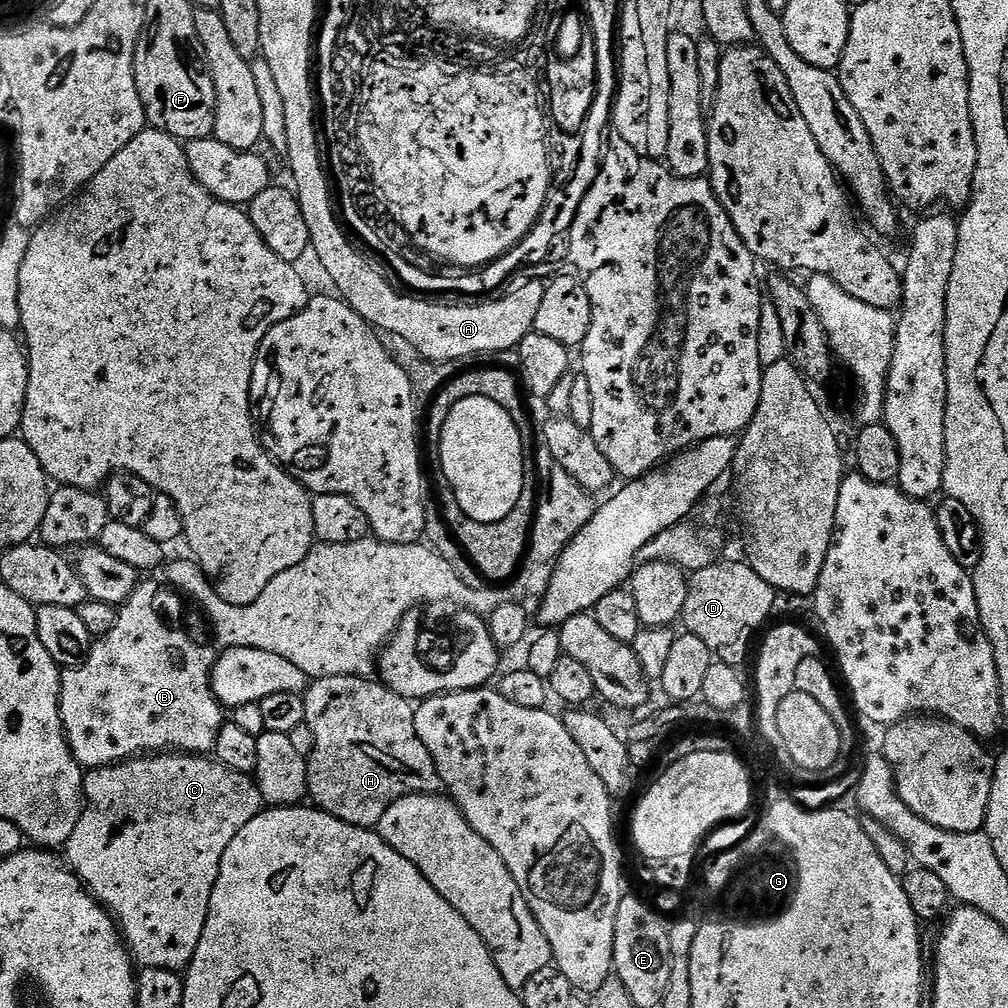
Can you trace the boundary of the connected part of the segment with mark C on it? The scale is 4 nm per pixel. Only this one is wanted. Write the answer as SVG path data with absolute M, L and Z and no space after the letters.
M169 750L163 754L145 754L124 760L121 764L91 769L84 777L84 799L84 811L66 845L66 863L69 869L79 876L84 887L111 912L133 961L141 969L161 968L183 973L194 958L194 950L198 950L198 942L202 942L202 930L206 926L206 914L210 910L210 894L214 894L214 882L218 882L222 854L226 854L226 846L234 842L234 834L238 834L238 830L242 830L242 826L246 826L246 822L250 822L250 818L257 816L265 807L255 779L251 775L230 770L203 755L181 754L179 751Z

